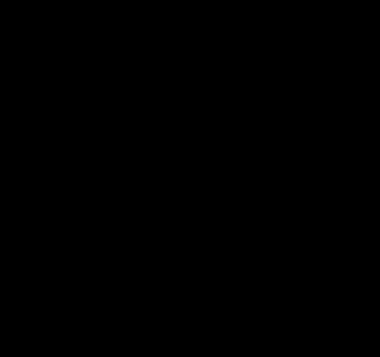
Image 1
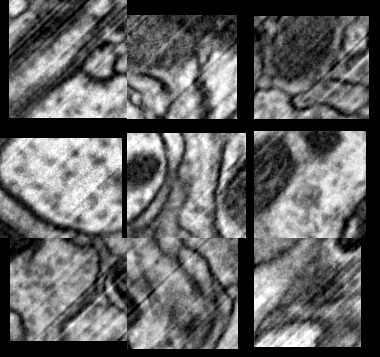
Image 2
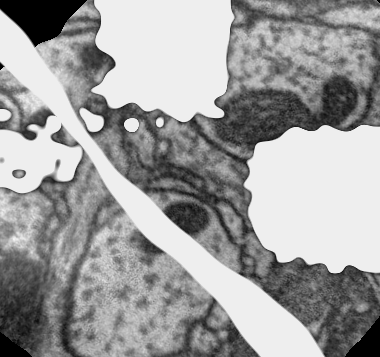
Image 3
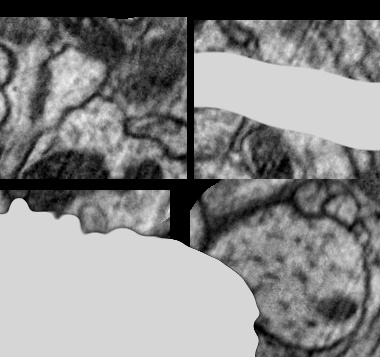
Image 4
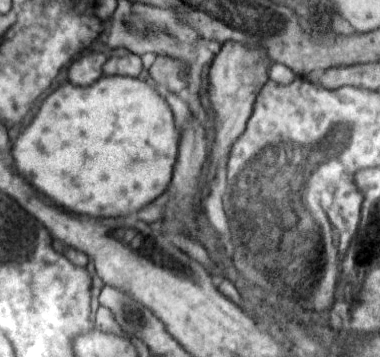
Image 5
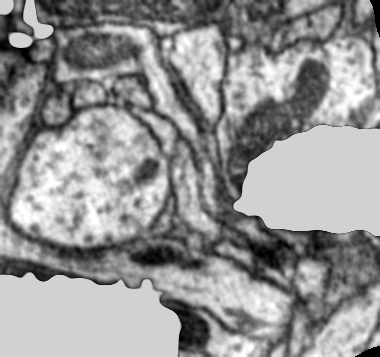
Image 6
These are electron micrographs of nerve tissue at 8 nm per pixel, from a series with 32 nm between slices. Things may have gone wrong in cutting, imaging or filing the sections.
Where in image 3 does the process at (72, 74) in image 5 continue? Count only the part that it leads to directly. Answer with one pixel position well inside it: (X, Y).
(202, 340)

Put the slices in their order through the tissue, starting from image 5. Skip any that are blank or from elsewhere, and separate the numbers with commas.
5, 6, 4, 2, 3

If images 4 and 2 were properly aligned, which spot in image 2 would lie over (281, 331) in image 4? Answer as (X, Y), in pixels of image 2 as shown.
(99, 224)

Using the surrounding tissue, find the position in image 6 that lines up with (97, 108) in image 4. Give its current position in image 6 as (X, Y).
(237, 62)

